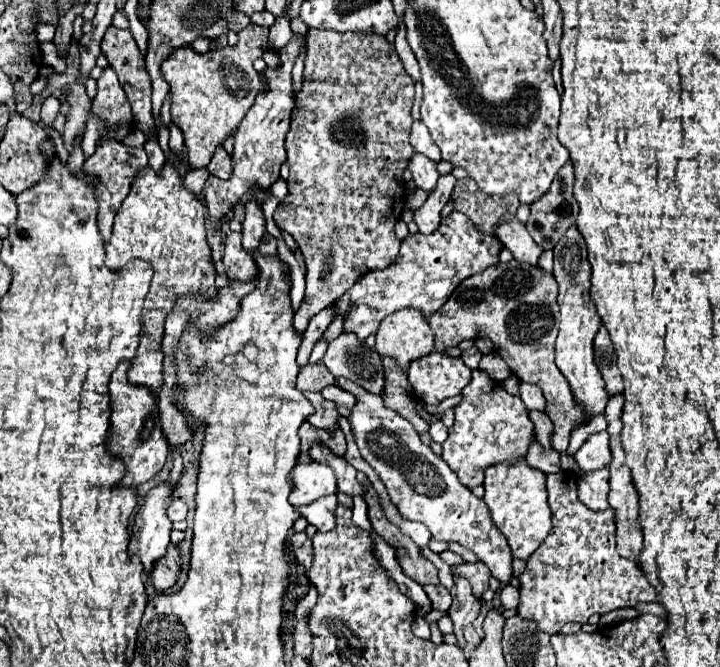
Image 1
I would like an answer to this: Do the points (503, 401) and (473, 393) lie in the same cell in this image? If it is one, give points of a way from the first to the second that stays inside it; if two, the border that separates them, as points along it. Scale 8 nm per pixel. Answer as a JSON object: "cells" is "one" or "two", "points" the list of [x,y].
{"cells":"one","points":[[499,409]]}

